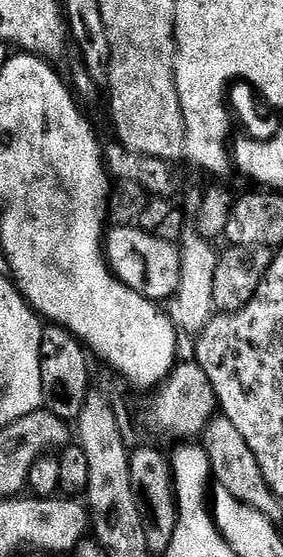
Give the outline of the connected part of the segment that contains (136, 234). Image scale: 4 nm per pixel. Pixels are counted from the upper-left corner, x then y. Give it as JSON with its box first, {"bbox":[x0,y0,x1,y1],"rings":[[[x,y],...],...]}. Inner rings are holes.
{"bbox":[103,225,181,301],"rings":[[[132,225],[132,227],[117,227],[114,231],[112,228],[106,234],[103,246],[113,276],[120,283],[125,283],[127,289],[135,289],[135,293],[154,301],[162,301],[161,299],[172,300],[176,296],[179,281],[181,280],[181,248],[177,243],[163,241],[160,235],[152,231],[143,231],[139,226]]]}

